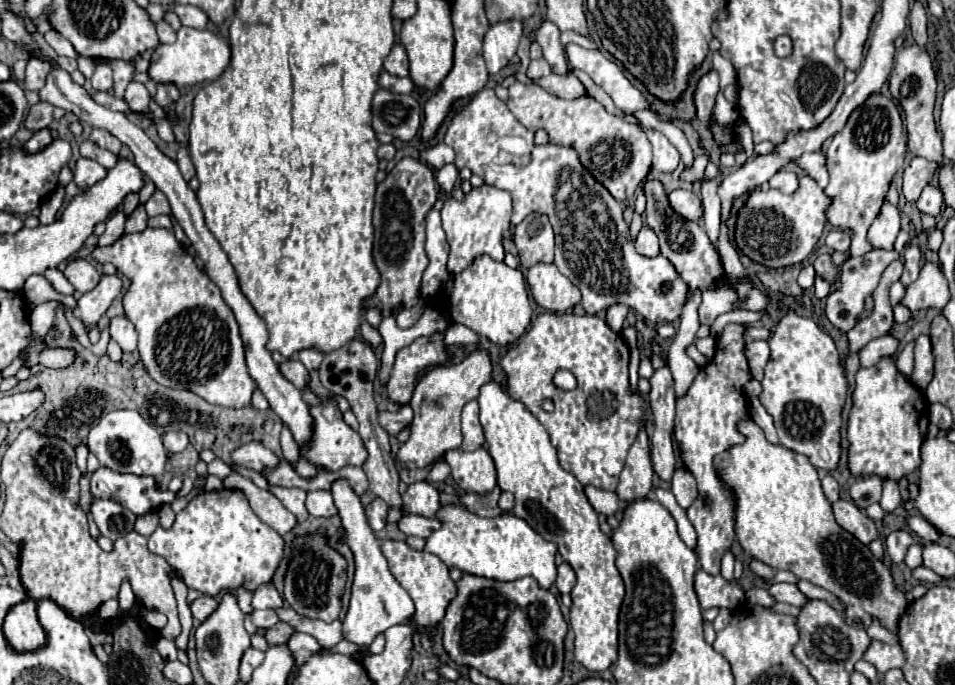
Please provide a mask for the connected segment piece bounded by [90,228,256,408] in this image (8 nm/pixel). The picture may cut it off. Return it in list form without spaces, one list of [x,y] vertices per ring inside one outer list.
[[[146,228],[136,234],[126,234],[110,246],[96,246],[90,254],[96,262],[110,262],[130,280],[128,292],[122,298],[126,318],[138,330],[138,352],[146,372],[162,386],[176,390],[190,390],[204,398],[208,404],[224,408],[246,408],[250,406],[256,382],[248,374],[244,362],[244,344],[240,338],[240,326],[234,312],[224,302],[220,288],[210,280],[208,272],[200,268],[194,258],[180,246],[172,230]]]

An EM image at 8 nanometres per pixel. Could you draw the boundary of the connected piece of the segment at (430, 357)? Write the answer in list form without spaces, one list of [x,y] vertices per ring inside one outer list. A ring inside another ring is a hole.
[[[444,334],[416,338],[408,348],[402,348],[396,354],[396,362],[388,380],[388,396],[392,402],[408,404],[420,372],[446,360],[446,346],[442,338]]]

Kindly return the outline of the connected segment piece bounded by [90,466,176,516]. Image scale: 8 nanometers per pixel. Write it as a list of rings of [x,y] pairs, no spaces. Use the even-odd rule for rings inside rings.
[[[100,466],[90,476],[90,490],[96,498],[108,498],[124,504],[132,514],[142,516],[158,510],[164,502],[174,502],[174,492],[162,492],[152,476],[136,476],[114,472],[112,468]]]

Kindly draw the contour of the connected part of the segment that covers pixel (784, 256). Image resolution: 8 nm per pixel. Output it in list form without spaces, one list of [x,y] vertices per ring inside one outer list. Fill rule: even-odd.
[[[800,174],[798,180],[800,186],[794,194],[782,194],[780,190],[756,190],[738,210],[734,240],[738,250],[742,250],[742,254],[746,254],[750,260],[768,268],[784,268],[806,260],[814,250],[828,222],[826,210],[830,208],[832,200],[808,174]]]

